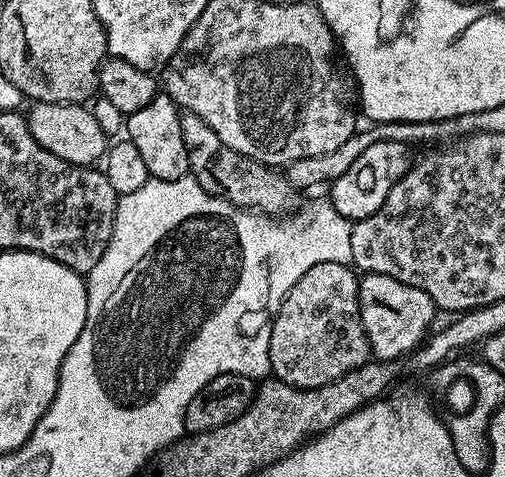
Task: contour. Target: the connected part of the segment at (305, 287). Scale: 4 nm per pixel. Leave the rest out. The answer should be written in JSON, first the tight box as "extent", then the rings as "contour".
{"extent":[269,263,370,391],"contour":[[[347,263],[311,265],[273,316],[269,370],[272,378],[306,391],[334,383],[370,362],[367,333],[359,313],[359,275]]]}

